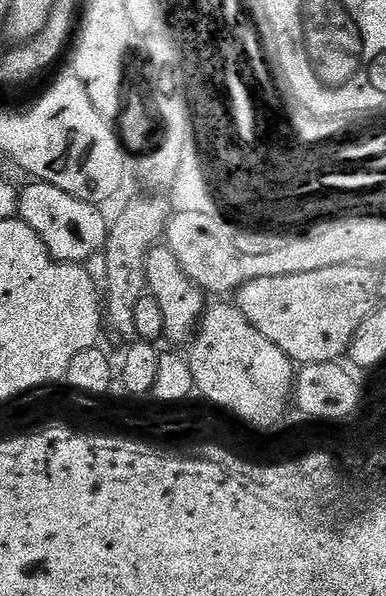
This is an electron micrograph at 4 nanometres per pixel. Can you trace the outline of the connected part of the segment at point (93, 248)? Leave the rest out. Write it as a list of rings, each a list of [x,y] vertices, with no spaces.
[[[31,182],[19,194],[18,219],[24,220],[43,239],[51,255],[65,264],[83,264],[104,251],[109,220],[99,212],[102,211],[96,205],[73,198],[73,194],[65,194],[65,190],[57,190],[52,184]]]

